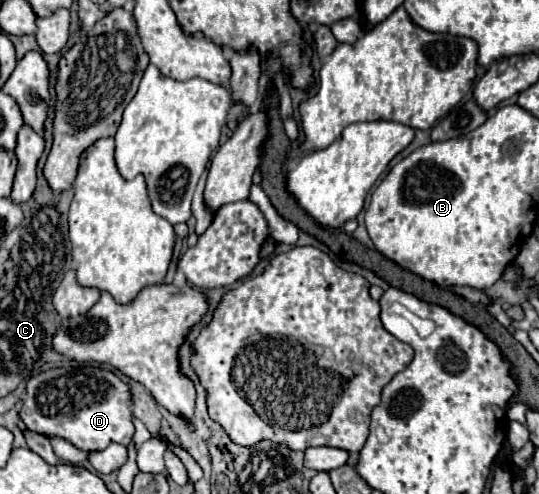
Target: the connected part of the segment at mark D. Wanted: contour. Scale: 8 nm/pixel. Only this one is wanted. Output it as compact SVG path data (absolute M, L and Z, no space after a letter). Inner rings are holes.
M67 366L53 368L33 376L27 382L27 396L21 406L21 420L33 432L47 438L63 438L83 452L103 450L109 444L127 446L133 438L133 394L111 370L97 366Z

